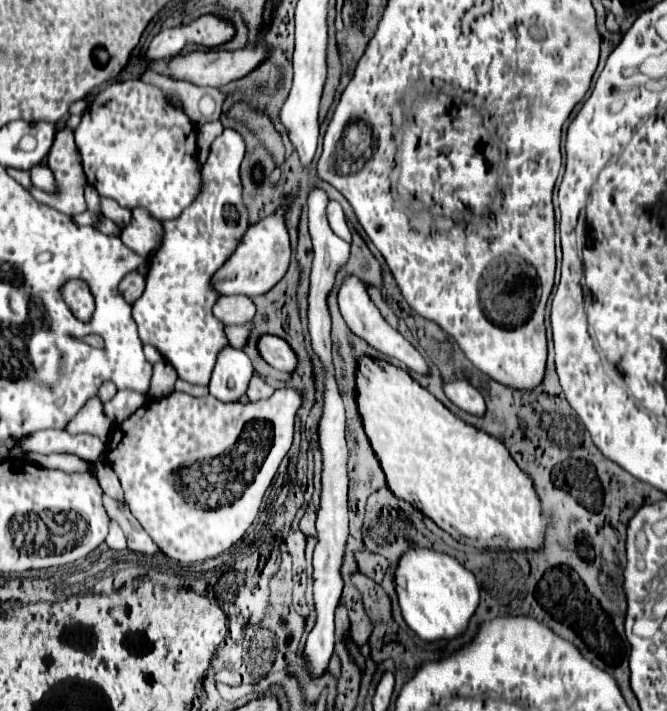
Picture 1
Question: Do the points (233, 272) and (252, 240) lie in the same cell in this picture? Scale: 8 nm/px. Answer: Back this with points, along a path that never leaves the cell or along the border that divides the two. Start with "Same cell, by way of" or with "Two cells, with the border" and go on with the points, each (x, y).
Same cell, by way of (241, 255)

